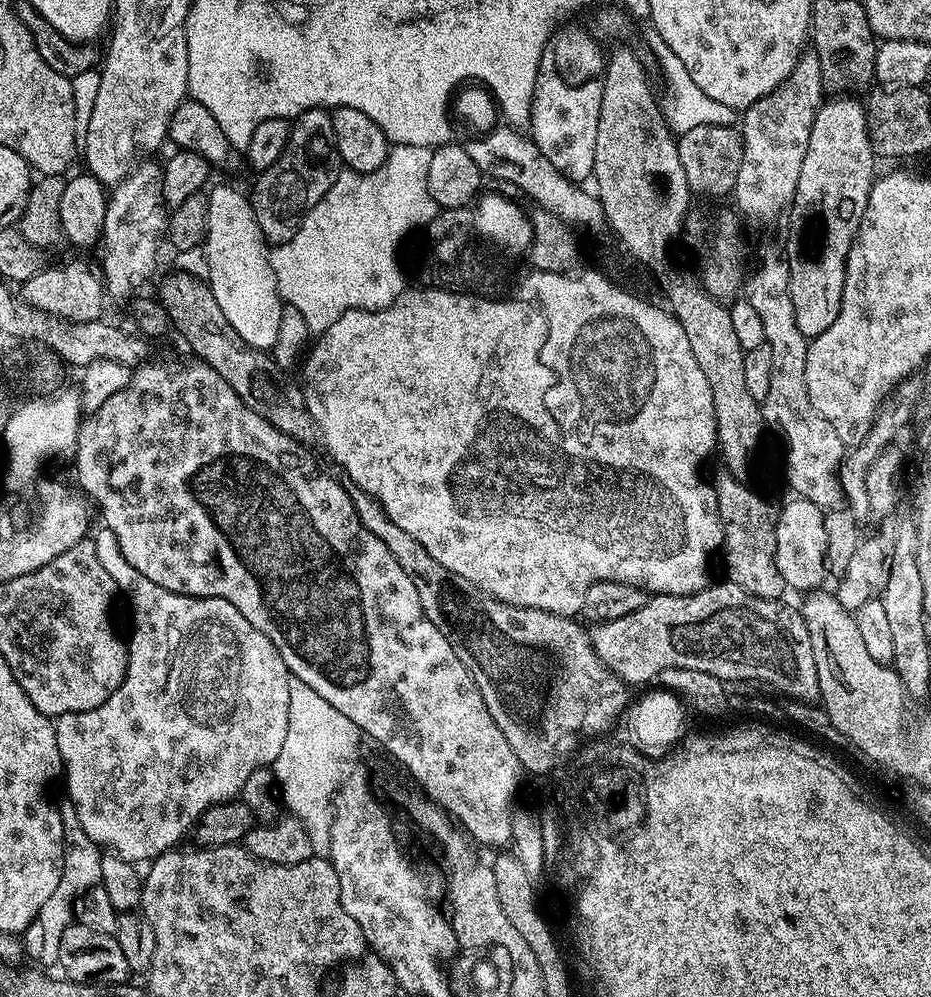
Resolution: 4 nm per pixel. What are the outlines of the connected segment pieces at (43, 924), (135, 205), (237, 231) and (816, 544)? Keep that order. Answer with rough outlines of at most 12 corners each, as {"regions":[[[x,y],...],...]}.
{"regions":[[[57,801],[63,870],[36,917],[39,942],[26,954],[58,963],[75,900],[101,880],[102,850],[82,830],[74,804]],[[162,168],[111,189],[102,249],[107,299],[152,276],[168,231]],[[245,193],[207,197],[206,283],[252,348],[269,351],[284,303]],[[791,497],[775,526],[775,565],[802,594],[827,581],[825,511]]]}

